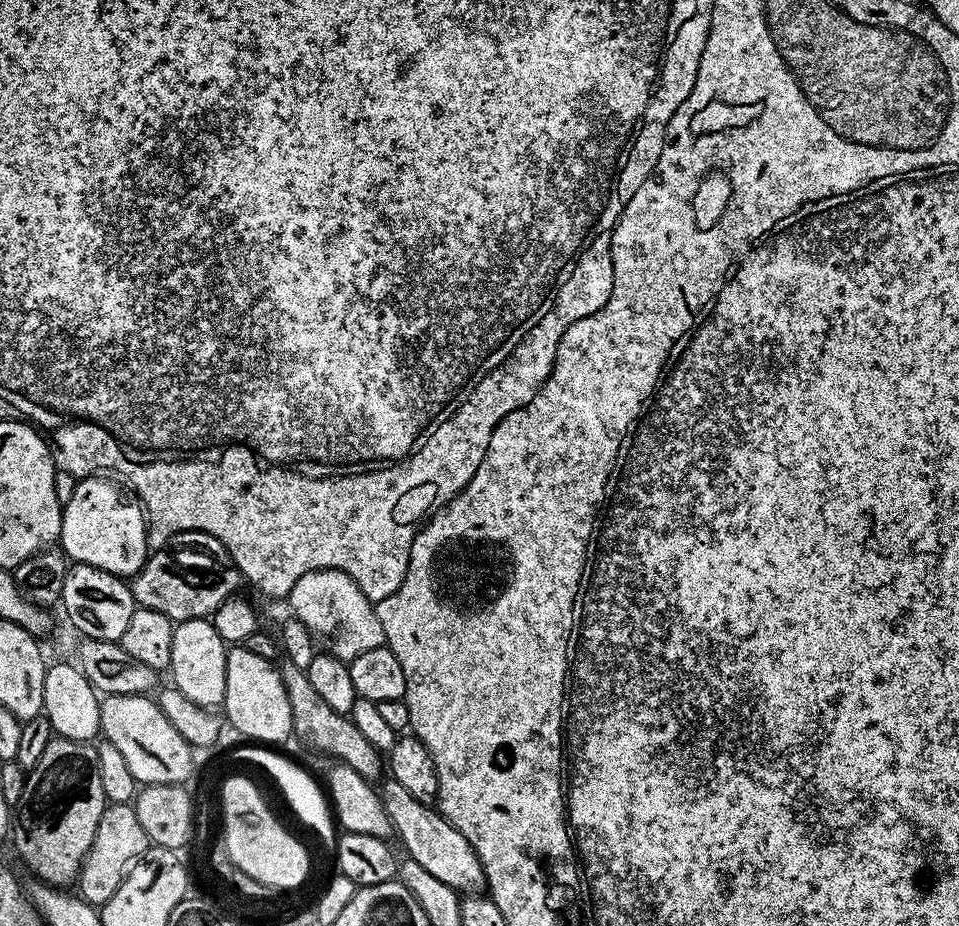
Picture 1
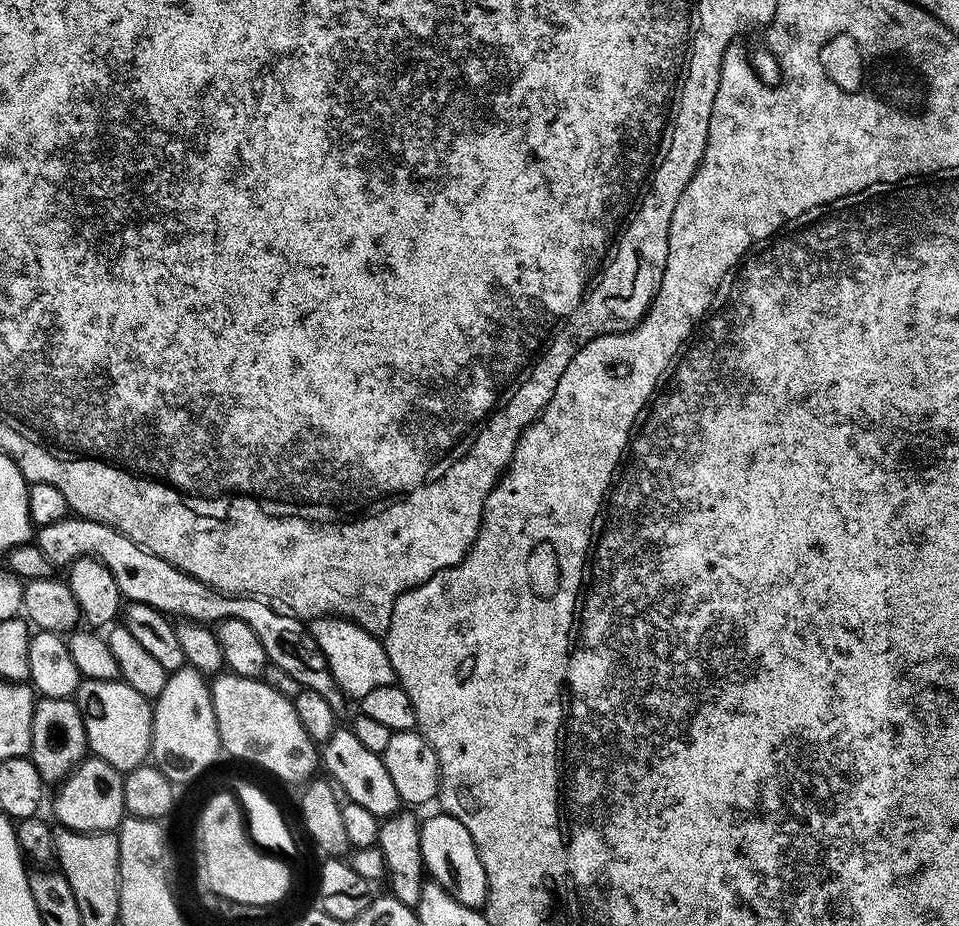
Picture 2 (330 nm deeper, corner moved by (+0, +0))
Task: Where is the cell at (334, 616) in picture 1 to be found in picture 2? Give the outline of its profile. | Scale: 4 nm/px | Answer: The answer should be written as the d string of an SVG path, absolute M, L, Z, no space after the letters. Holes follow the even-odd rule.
M329 614L311 621L310 631L318 642L320 652L326 658L334 682L345 697L359 698L370 694L370 690L375 690L377 686L396 683L396 675L390 666L390 658L386 654L381 637L371 636L366 630L362 630L360 624L346 620L339 614Z

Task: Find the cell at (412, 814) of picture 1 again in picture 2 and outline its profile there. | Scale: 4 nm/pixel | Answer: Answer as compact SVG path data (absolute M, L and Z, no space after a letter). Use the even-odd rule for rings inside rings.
M69 518L45 528L36 528L34 543L42 550L42 554L46 554L48 563L52 566L67 566L80 556L92 556L102 561L110 574L114 574L114 582L118 582L118 590L125 601L145 604L169 617L194 624L215 626L222 620L246 622L246 626L250 626L250 630L258 634L258 642L262 642L262 650L266 650L270 664L282 666L282 670L291 674L301 688L309 688L314 690L314 694L322 694L322 698L330 702L334 711L343 713L346 697L334 682L318 642L299 616L293 616L291 612L261 600L259 596L229 596L227 592L208 588L190 574L170 566L170 562L154 554L145 552L144 548L133 540L97 520Z

